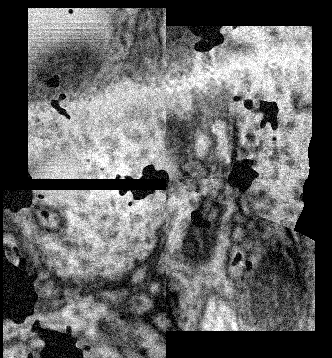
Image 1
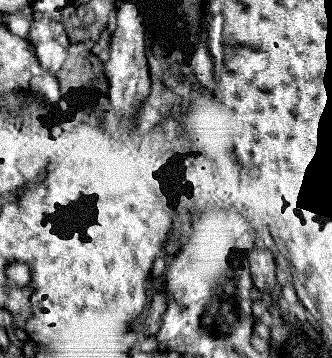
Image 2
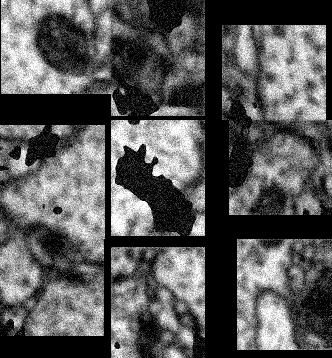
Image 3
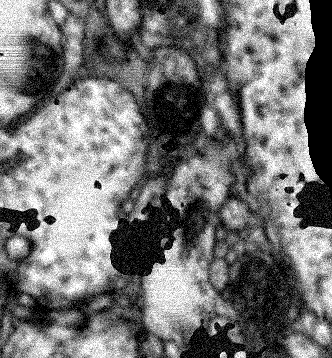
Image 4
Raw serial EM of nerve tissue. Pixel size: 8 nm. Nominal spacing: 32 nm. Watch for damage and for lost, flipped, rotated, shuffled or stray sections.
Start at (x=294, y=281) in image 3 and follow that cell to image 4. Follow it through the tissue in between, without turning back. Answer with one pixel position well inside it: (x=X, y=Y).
(x=219, y=270)

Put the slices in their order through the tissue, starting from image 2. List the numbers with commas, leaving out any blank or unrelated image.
2, 1, 4, 3

